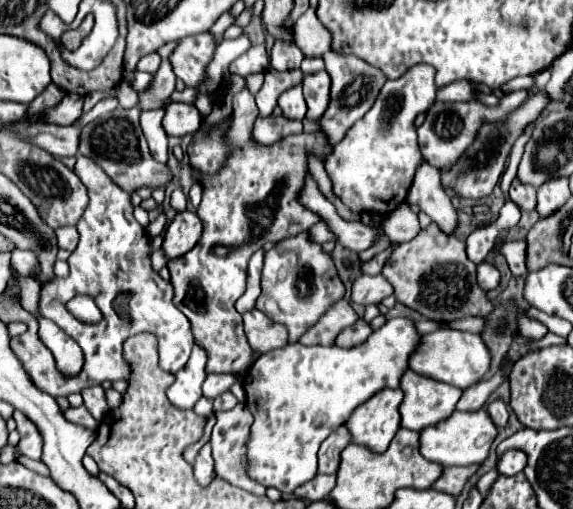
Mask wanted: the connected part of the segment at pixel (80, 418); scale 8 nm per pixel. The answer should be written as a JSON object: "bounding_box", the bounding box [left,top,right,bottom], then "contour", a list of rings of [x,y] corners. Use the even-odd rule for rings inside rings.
{"bounding_box":[62,407,96,429],"contour":[[[70,407],[70,409],[66,409],[66,411],[62,411],[62,415],[64,415],[64,419],[66,421],[70,421],[70,423],[76,423],[76,425],[82,425],[82,427],[86,427],[86,429],[96,429],[96,421],[94,421],[94,417],[88,413],[88,409],[86,407]]]}

